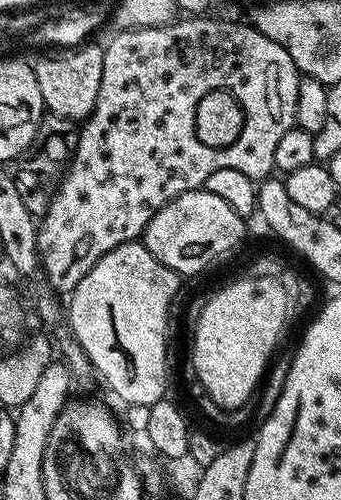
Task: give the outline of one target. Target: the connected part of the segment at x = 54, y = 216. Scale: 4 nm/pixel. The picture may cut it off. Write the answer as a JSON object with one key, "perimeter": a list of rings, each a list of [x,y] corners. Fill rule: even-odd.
{"perimeter":[[[181,17],[176,21],[170,21],[165,24],[164,27],[130,27],[128,29],[118,30],[117,36],[110,41],[109,44],[104,44],[103,47],[103,77],[99,77],[99,97],[95,97],[95,109],[90,113],[89,118],[84,120],[80,124],[79,134],[77,137],[77,148],[73,151],[71,158],[68,160],[67,166],[64,168],[63,174],[60,176],[59,182],[53,192],[53,199],[49,203],[49,208],[45,211],[44,215],[40,216],[39,226],[37,229],[37,252],[41,255],[41,266],[44,274],[49,274],[48,286],[52,288],[54,292],[71,293],[75,289],[75,285],[79,285],[79,281],[83,281],[85,274],[91,269],[91,265],[95,265],[95,261],[99,261],[99,257],[103,257],[107,253],[111,253],[111,249],[115,249],[119,245],[124,243],[132,243],[140,240],[145,234],[145,227],[151,221],[151,217],[155,217],[155,213],[159,213],[159,209],[163,209],[163,205],[167,205],[175,197],[179,197],[183,193],[188,191],[195,191],[204,188],[207,177],[211,177],[211,173],[215,173],[215,169],[239,169],[239,173],[247,173],[247,177],[251,177],[255,181],[264,181],[274,174],[275,168],[273,162],[275,161],[275,145],[279,145],[279,141],[283,138],[283,133],[290,131],[297,122],[295,117],[295,109],[297,108],[297,102],[299,101],[299,81],[303,78],[300,71],[297,70],[295,61],[291,61],[291,53],[287,53],[287,49],[283,49],[283,45],[279,45],[275,41],[271,41],[271,37],[267,37],[263,33],[259,33],[257,28],[245,23],[228,23],[225,19],[209,19],[210,17]],[[213,93],[223,93],[223,95],[229,95],[233,99],[233,103],[239,103],[241,107],[241,127],[239,131],[233,135],[233,140],[225,145],[219,145],[219,141],[215,141],[215,133],[209,133],[209,143],[205,143],[201,137],[199,137],[199,125],[197,125],[197,117],[199,117],[199,107],[201,103],[213,95]]]}

